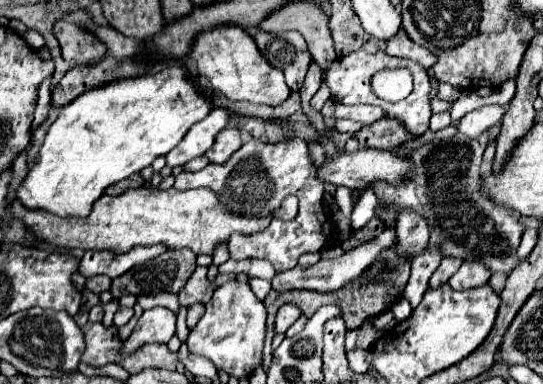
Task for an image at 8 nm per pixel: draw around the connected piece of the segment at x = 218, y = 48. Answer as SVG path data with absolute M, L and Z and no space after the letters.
M218 26L198 34L190 46L188 58L196 64L202 80L208 82L216 94L222 94L232 102L246 100L254 104L278 106L292 94L282 78L282 72L274 72L274 68L258 52L252 36L242 26Z

